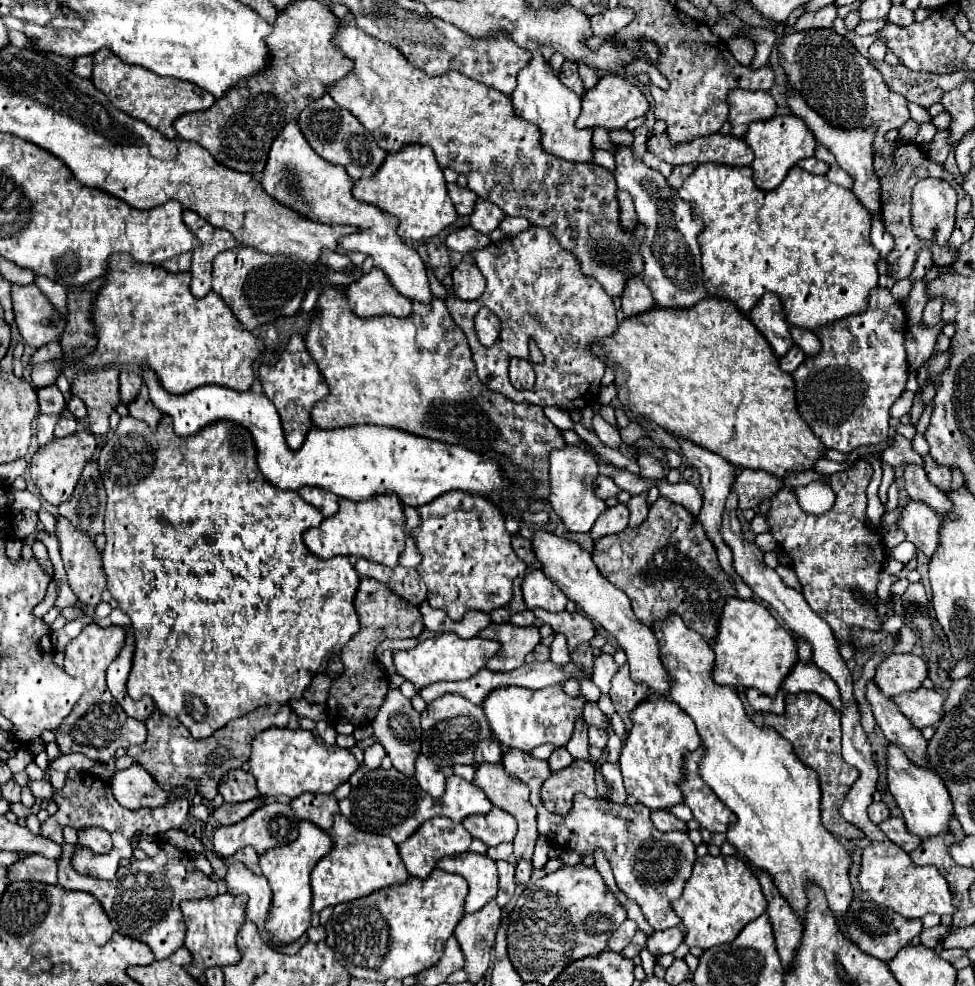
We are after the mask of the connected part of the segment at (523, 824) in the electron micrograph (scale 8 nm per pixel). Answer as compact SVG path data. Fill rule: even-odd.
M482 763L478 769L476 769L476 775L474 775L474 785L480 787L486 797L490 799L492 805L508 811L510 815L516 817L518 821L518 837L514 837L514 855L518 857L518 863L516 863L516 885L526 885L530 881L530 875L532 875L532 855L534 855L534 843L538 839L538 829L536 829L536 809L530 805L528 801L528 787L524 787L522 783L516 783L510 775L506 775L506 771L500 767L500 763L494 763L494 765L488 765L488 763Z

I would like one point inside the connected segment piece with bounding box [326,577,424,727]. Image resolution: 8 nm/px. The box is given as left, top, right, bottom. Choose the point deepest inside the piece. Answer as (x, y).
(355, 697)

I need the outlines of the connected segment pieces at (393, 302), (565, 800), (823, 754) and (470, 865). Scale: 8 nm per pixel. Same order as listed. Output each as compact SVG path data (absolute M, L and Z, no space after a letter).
M372 267L370 273L364 273L356 283L348 285L346 297L352 311L364 319L376 315L406 319L412 315L412 303L392 287L384 271L378 267Z
M576 759L570 767L552 773L540 789L540 799L548 811L564 815L572 807L572 797L576 793L588 797L596 795L594 765L590 761Z
M788 693L784 715L756 713L754 723L774 727L784 739L792 743L792 749L802 759L802 763L806 763L810 769L818 773L820 789L822 789L822 825L838 837L862 839L864 833L854 825L850 825L848 821L844 821L840 815L844 795L858 777L858 771L850 767L840 755L840 713L816 693L796 693L796 695Z
M466 851L462 855L444 857L438 867L450 873L458 873L468 881L470 893L464 903L464 913L480 911L488 901L496 897L498 873L496 863L488 855L476 855Z

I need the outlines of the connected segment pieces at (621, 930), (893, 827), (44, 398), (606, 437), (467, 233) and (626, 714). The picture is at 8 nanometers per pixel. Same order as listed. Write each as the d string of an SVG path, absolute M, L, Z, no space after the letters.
M626 919L626 921L614 931L614 935L610 937L608 949L612 949L612 951L622 951L622 949L632 941L636 929L638 929L638 925L636 925L632 919Z
M890 817L890 819L882 821L878 827L886 833L886 837L888 837L892 843L900 845L906 853L914 851L914 849L920 845L920 841L922 841L922 839L918 839L918 835L912 835L912 833L906 829L904 819L900 819L900 817Z
M56 385L38 389L38 403L40 403L40 413L46 415L60 415L66 409L66 401Z
M598 411L594 413L592 427L594 427L594 431L596 431L598 439L600 439L604 445L608 445L608 447L618 447L618 445L622 443L618 429L614 429L612 425L608 425L608 423L602 419L602 415L600 415Z
M460 227L456 231L450 231L446 237L446 245L452 251L460 251L460 253L470 253L472 249L482 249L490 243L488 235L472 229L472 227Z
M624 663L612 679L610 699L616 707L616 713L622 717L626 729L632 727L630 711L636 707L636 703L640 703L640 699L644 699L646 693L648 693L648 687L644 683L634 683L628 671L628 663Z

